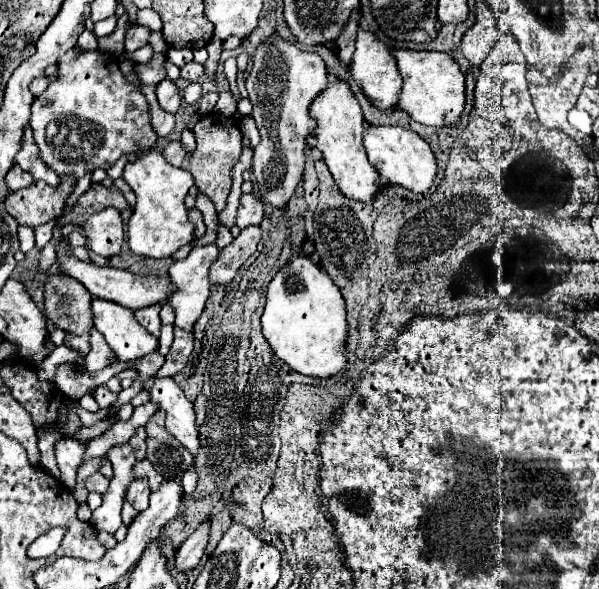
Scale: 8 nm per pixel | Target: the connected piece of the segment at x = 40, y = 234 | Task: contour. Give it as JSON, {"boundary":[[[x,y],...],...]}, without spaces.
{"boundary":[[[60,217],[40,225],[34,229],[35,246],[42,250],[52,238],[52,230]]]}

